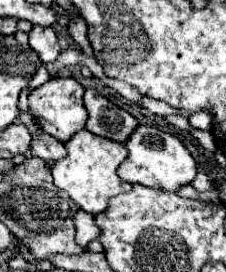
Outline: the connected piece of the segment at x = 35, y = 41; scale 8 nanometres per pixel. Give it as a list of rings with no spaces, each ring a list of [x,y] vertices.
[[[33,26],[29,32],[29,46],[39,54],[45,64],[59,56],[57,36],[49,26]]]

